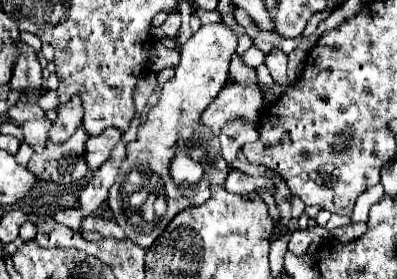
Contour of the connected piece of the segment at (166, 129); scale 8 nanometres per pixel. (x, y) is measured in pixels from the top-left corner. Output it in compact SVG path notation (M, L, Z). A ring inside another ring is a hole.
M219 20L219 24L201 26L187 40L187 44L183 44L181 62L175 68L175 76L163 84L161 100L149 112L147 122L139 126L137 140L129 142L129 144L135 144L135 148L129 148L129 150L135 150L135 158L131 154L131 162L121 166L119 178L109 190L107 204L115 212L115 220L125 230L127 238L145 250L167 228L167 224L173 220L175 214L179 214L183 208L191 204L203 204L203 200L209 198L209 186L211 186L209 180L207 184L195 184L191 188L181 188L181 184L173 182L169 168L177 152L193 146L201 138L207 138L207 140L211 138L207 130L199 126L197 122L199 122L201 112L211 104L211 100L215 100L219 90L225 86L227 76L229 76L229 62L237 50L237 42L239 42L239 36L223 20ZM139 192L145 192L145 194L153 192L155 196L161 196L161 194L167 196L169 200L167 216L137 214L137 210L141 208L135 204L133 196Z

